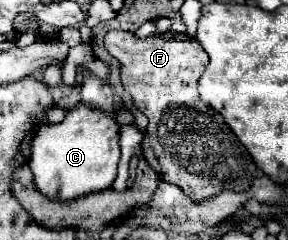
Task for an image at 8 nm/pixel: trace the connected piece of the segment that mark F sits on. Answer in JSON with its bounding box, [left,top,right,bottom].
[105,30,259,202]

